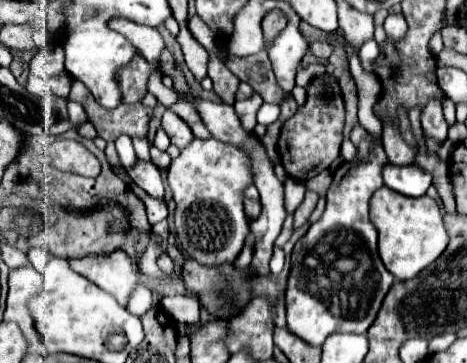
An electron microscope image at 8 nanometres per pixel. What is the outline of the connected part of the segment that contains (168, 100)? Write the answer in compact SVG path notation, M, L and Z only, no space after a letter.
M152 75L148 91L150 91L150 93L158 99L158 103L160 103L160 105L164 105L166 109L168 109L168 107L172 107L172 105L178 101L178 97L176 97L174 89L166 89L166 87L162 85L162 77L160 77L160 75Z

